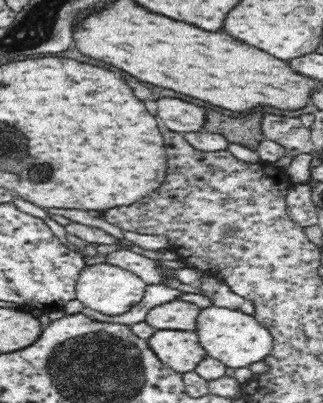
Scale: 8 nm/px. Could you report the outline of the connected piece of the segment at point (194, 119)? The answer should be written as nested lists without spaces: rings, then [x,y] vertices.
[[[177,98],[157,100],[159,116],[165,118],[165,127],[178,134],[197,133],[204,130],[206,109]]]

